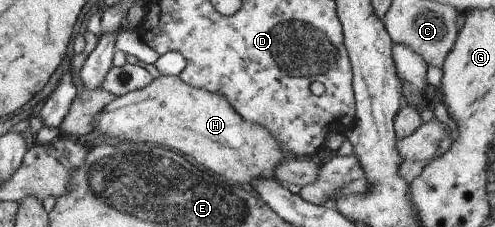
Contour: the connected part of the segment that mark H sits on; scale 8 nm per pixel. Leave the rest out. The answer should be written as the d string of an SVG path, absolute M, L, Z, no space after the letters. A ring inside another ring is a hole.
M159 76L152 80L147 87L131 91L111 101L101 113L93 117L93 132L103 137L115 137L129 143L153 143L175 152L184 152L193 157L199 165L207 167L226 177L233 184L247 187L251 181L257 179L274 179L275 169L279 163L289 159L289 155L281 149L279 141L263 127L245 121L229 101L221 93L209 93L204 89L197 89L185 83L179 76Z

